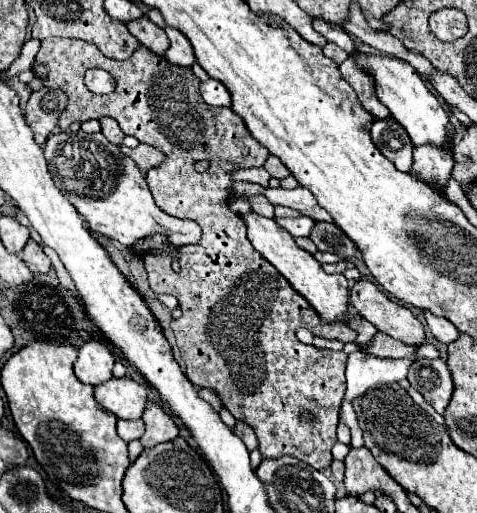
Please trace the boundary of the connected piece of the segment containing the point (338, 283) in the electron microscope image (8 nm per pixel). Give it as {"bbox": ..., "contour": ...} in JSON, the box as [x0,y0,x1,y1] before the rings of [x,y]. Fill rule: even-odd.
{"bbox":[243,212,349,324],"contour":[[[249,212],[243,216],[247,230],[249,230],[249,242],[253,244],[253,248],[265,258],[269,260],[279,274],[283,274],[289,284],[293,286],[295,292],[299,292],[309,304],[311,308],[317,312],[317,316],[325,322],[325,324],[335,324],[341,322],[345,324],[345,312],[347,312],[347,302],[349,302],[349,282],[345,280],[345,276],[329,276],[325,274],[325,270],[321,268],[321,264],[305,250],[301,250],[293,236],[283,230],[281,226],[277,226],[275,220],[269,220],[265,216],[259,216],[255,212]]]}

